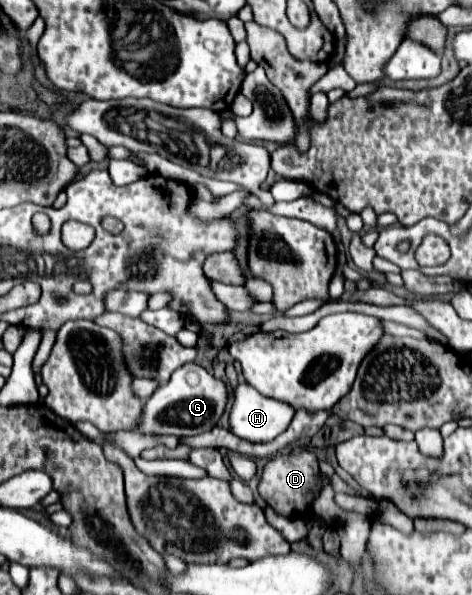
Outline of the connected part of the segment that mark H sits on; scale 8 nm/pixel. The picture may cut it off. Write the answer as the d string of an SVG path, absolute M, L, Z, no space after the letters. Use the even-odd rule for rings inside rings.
M240 383L234 389L234 403L230 409L230 431L236 437L242 437L252 443L268 443L268 441L276 439L290 425L292 417L294 417L294 409L290 405L284 405L282 401L260 395L248 383Z

